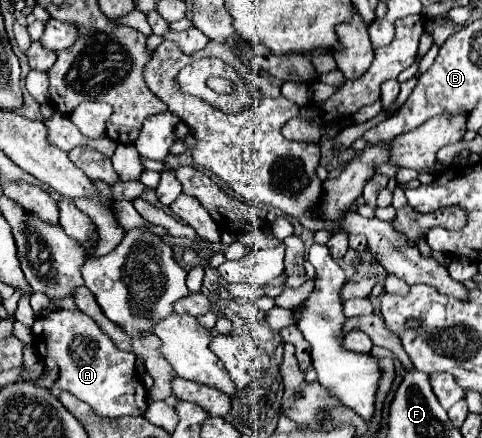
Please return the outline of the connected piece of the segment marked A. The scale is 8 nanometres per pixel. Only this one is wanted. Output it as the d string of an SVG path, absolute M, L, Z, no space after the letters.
M56 310L40 322L34 322L32 334L36 338L36 348L44 360L44 376L36 382L50 390L52 396L60 396L62 390L74 394L76 398L88 402L92 410L102 418L120 416L142 416L148 408L148 392L144 384L136 378L132 352L124 352L114 346L114 342L98 328L98 324L82 314L70 310Z

